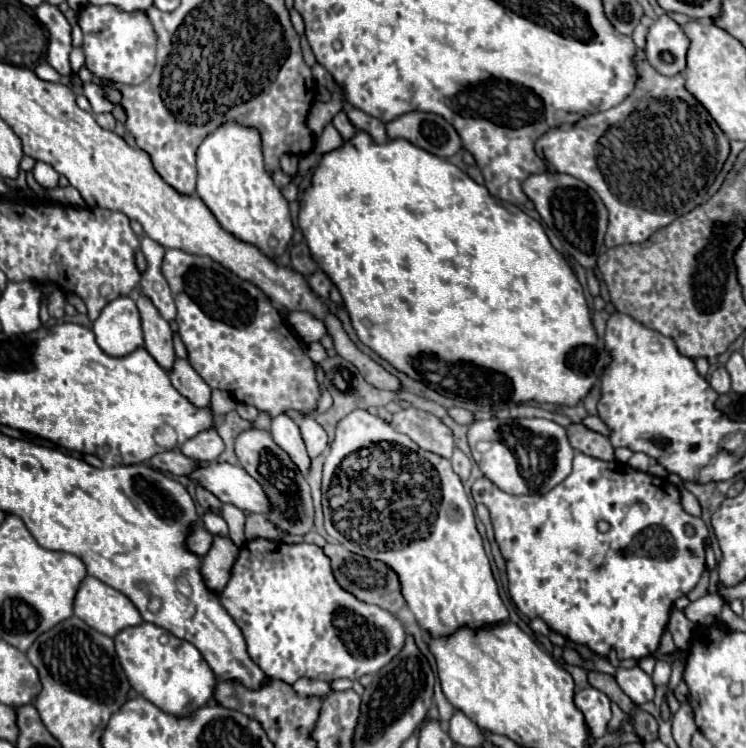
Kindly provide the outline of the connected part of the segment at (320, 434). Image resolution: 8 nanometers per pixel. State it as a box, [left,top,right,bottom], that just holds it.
[301,416,327,458]

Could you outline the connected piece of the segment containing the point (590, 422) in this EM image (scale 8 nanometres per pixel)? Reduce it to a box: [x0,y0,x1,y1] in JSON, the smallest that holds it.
[583,416,609,436]

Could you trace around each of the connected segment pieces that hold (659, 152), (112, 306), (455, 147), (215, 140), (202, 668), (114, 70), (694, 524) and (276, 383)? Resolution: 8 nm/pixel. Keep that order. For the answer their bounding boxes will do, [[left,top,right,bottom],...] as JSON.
[[535,50,729,248],[93,296,143,356],[385,112,461,158],[197,122,293,256],[113,622,215,716],[79,4,155,84],[473,452,709,660],[161,250,321,416]]

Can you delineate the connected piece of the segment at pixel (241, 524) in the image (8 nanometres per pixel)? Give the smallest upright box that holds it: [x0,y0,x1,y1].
[221,504,245,546]

